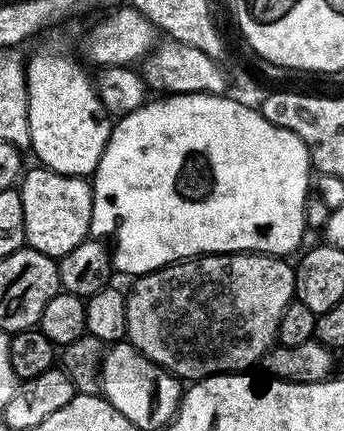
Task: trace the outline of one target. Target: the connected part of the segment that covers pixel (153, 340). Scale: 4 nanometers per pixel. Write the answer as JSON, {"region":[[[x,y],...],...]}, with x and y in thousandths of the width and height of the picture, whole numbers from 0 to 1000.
{"region":[[[744,582],[573,592],[407,638],[384,657],[366,677],[369,787],[523,884],[706,865],[744,849],[802,803],[817,726],[858,691],[855,617],[831,599]]]}

